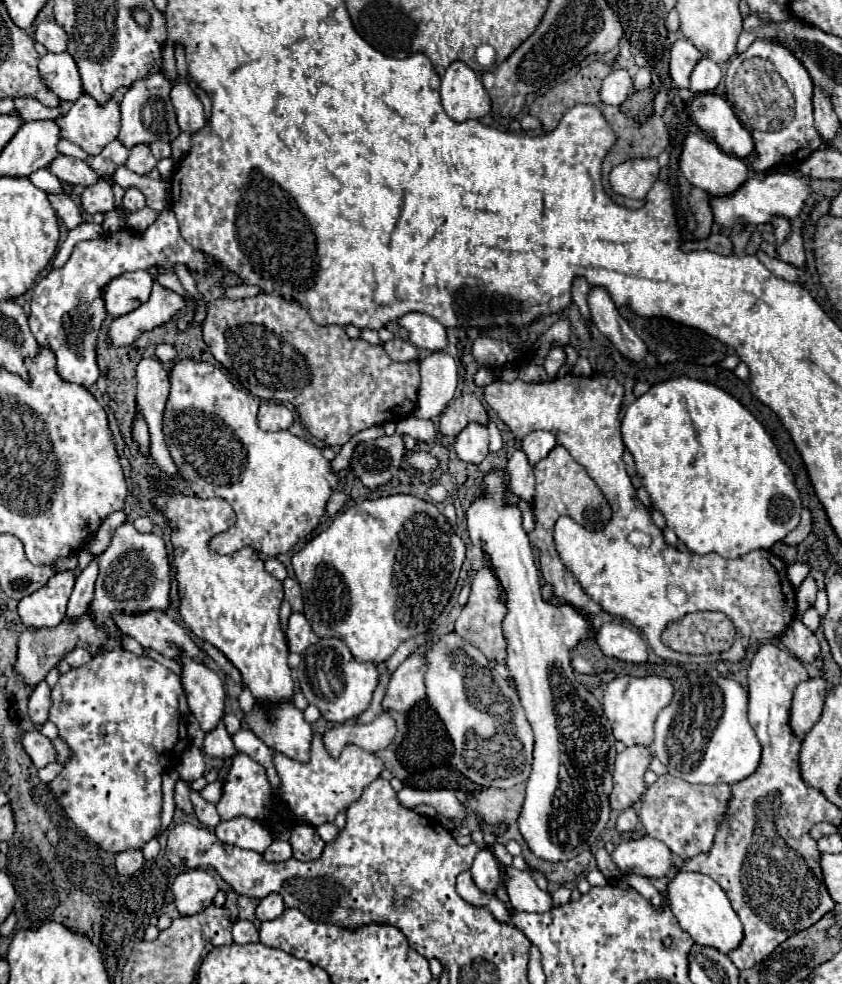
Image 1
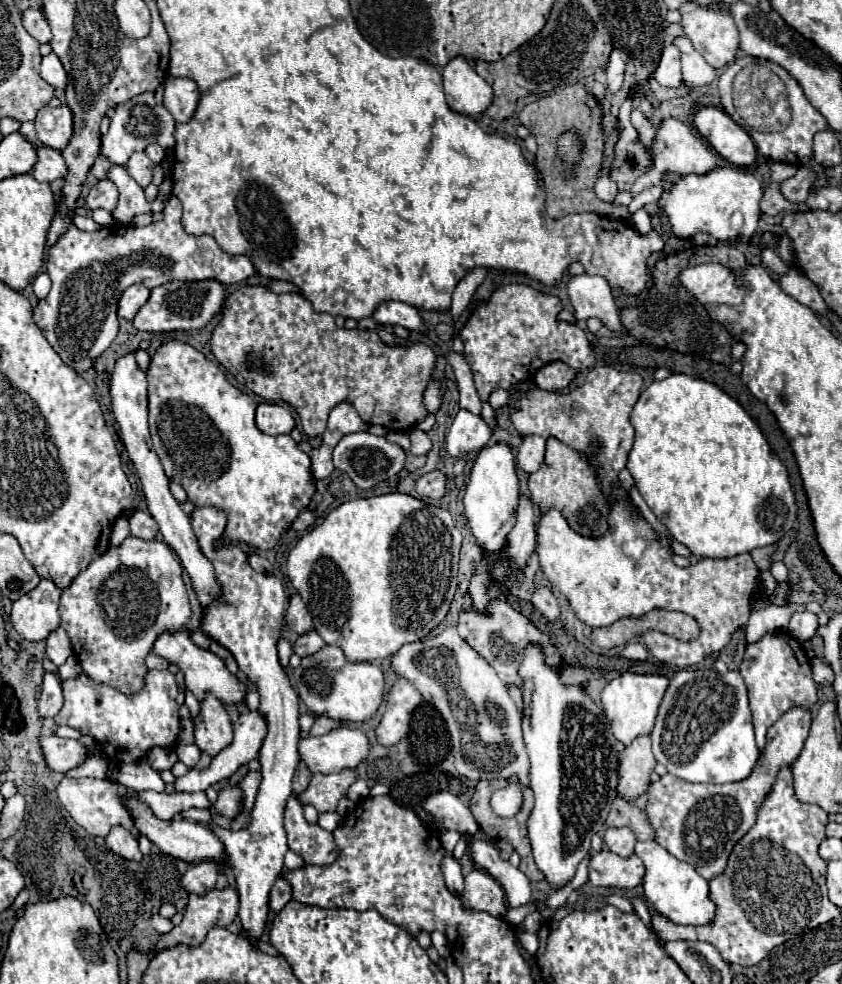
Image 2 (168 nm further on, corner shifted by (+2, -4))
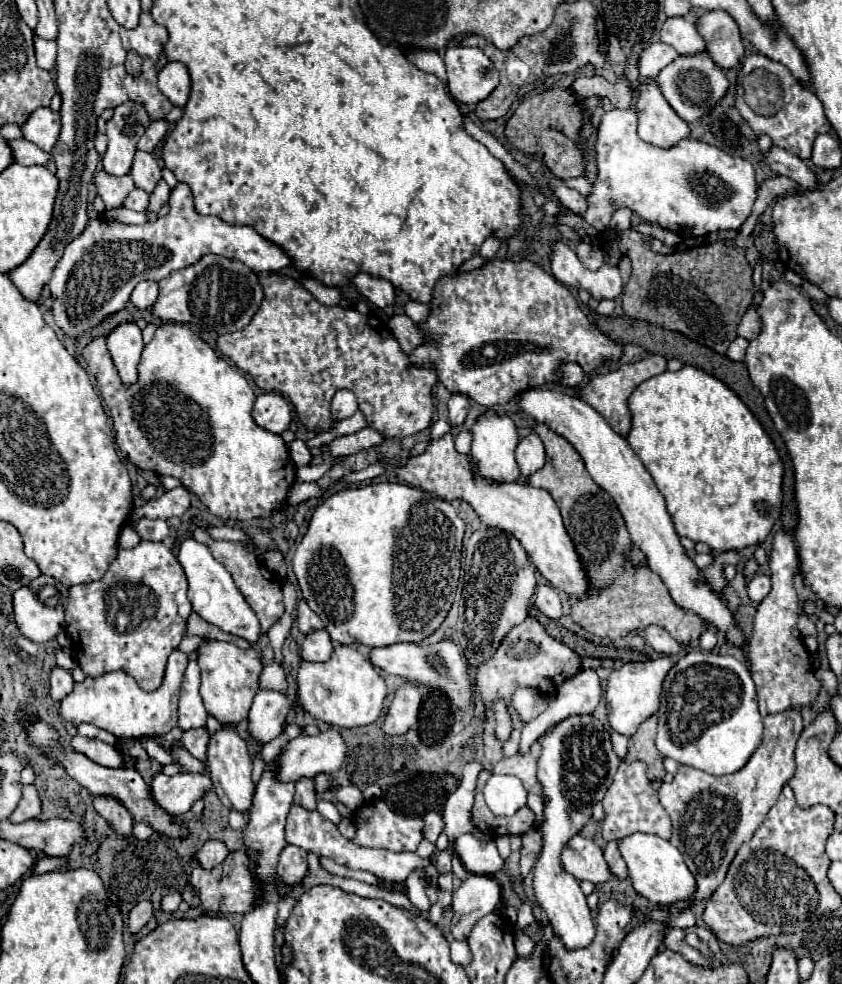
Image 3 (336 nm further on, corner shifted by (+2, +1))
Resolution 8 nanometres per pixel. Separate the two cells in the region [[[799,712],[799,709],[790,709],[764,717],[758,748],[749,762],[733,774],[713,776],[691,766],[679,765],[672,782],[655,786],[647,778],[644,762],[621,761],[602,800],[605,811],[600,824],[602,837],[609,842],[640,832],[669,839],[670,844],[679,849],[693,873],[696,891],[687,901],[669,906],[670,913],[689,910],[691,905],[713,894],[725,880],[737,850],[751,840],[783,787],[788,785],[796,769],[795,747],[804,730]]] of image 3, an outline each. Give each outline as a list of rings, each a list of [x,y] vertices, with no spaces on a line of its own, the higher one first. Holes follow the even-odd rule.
[[[790,709],[764,717],[761,742],[749,762],[738,772],[713,776],[697,768],[691,768],[691,766],[679,765],[672,782],[662,782],[657,786],[659,803],[669,813],[669,819],[672,822],[672,836],[669,842],[683,854],[684,862],[696,881],[696,891],[692,897],[685,902],[676,902],[669,906],[670,913],[689,910],[691,905],[700,900],[707,900],[713,894],[725,880],[727,869],[737,854],[737,850],[742,844],[751,840],[757,828],[764,822],[769,809],[777,802],[783,787],[788,785],[796,769],[795,747],[801,731],[804,730],[803,718],[799,712],[799,709]]]
[[[621,761],[613,783],[603,797],[602,806],[605,817],[600,827],[602,837],[606,842],[620,840],[637,832],[660,836],[664,840],[672,836],[672,822],[669,819],[669,813],[659,803],[657,786],[648,780],[644,762]]]

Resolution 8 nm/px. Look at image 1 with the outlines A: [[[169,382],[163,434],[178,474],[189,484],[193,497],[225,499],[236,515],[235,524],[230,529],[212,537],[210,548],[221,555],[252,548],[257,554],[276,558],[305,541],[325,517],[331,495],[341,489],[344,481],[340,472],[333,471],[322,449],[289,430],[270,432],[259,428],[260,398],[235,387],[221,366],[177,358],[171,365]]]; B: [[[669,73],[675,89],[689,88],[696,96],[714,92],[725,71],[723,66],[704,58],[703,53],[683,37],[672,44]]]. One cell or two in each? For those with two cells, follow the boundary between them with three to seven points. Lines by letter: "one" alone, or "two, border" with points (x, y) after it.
A: one
B: two, border (704, 58), (692, 69), (688, 87)

